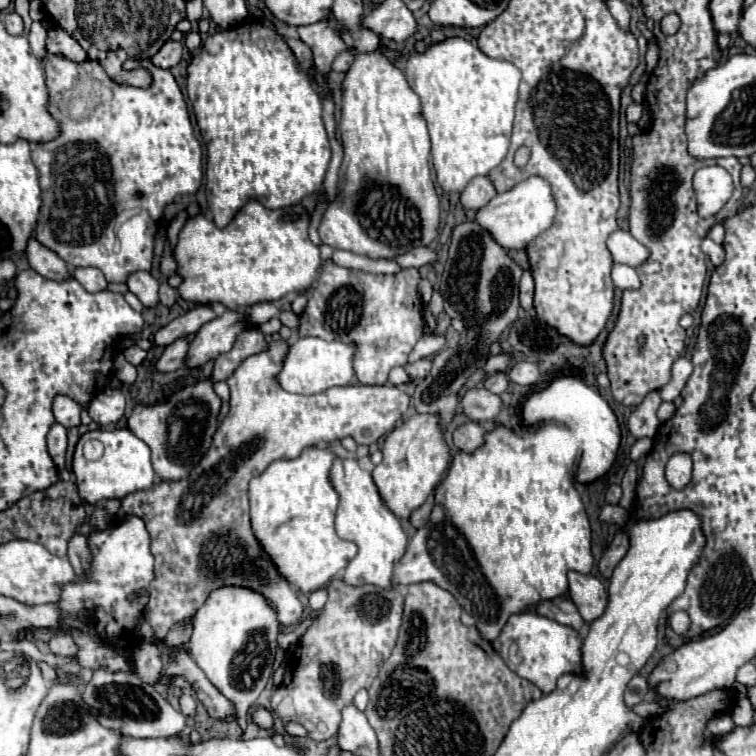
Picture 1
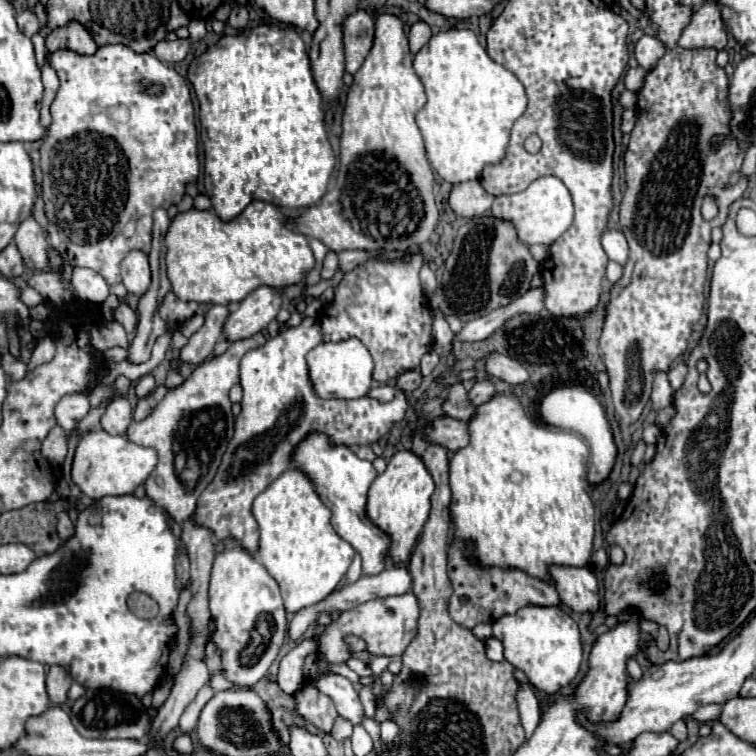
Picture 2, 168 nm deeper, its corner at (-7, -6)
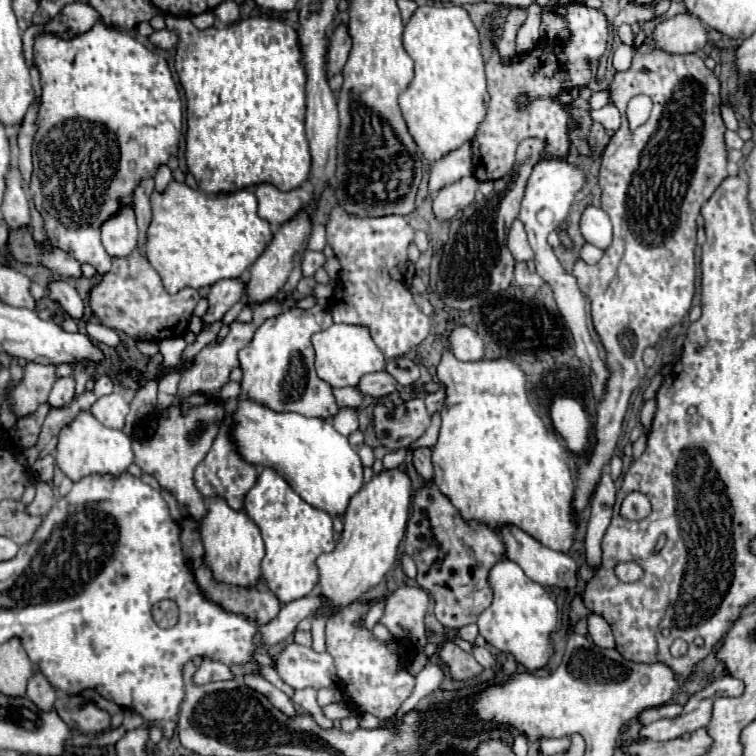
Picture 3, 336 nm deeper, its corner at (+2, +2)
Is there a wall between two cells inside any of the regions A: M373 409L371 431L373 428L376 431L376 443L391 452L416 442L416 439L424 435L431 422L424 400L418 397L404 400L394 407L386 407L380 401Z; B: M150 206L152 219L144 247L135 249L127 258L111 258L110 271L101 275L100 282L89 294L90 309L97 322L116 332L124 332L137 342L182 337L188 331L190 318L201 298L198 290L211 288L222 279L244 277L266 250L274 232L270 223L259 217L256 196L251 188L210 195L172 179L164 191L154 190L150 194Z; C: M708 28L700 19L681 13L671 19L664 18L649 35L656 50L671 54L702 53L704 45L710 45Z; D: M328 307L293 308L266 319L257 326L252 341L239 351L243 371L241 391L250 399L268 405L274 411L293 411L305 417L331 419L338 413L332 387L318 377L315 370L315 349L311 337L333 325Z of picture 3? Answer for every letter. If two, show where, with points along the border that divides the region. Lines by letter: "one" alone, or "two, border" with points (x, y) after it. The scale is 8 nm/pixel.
A: one
B: two, border (142, 249), (145, 259), (155, 270), (167, 292), (174, 293), (185, 286), (197, 290)
C: one
D: one

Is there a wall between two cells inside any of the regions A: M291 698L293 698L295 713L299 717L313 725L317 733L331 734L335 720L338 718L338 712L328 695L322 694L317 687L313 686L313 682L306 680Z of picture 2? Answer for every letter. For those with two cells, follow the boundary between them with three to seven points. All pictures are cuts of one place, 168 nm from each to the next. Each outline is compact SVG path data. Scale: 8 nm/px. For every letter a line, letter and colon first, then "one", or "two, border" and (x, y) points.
A: one

